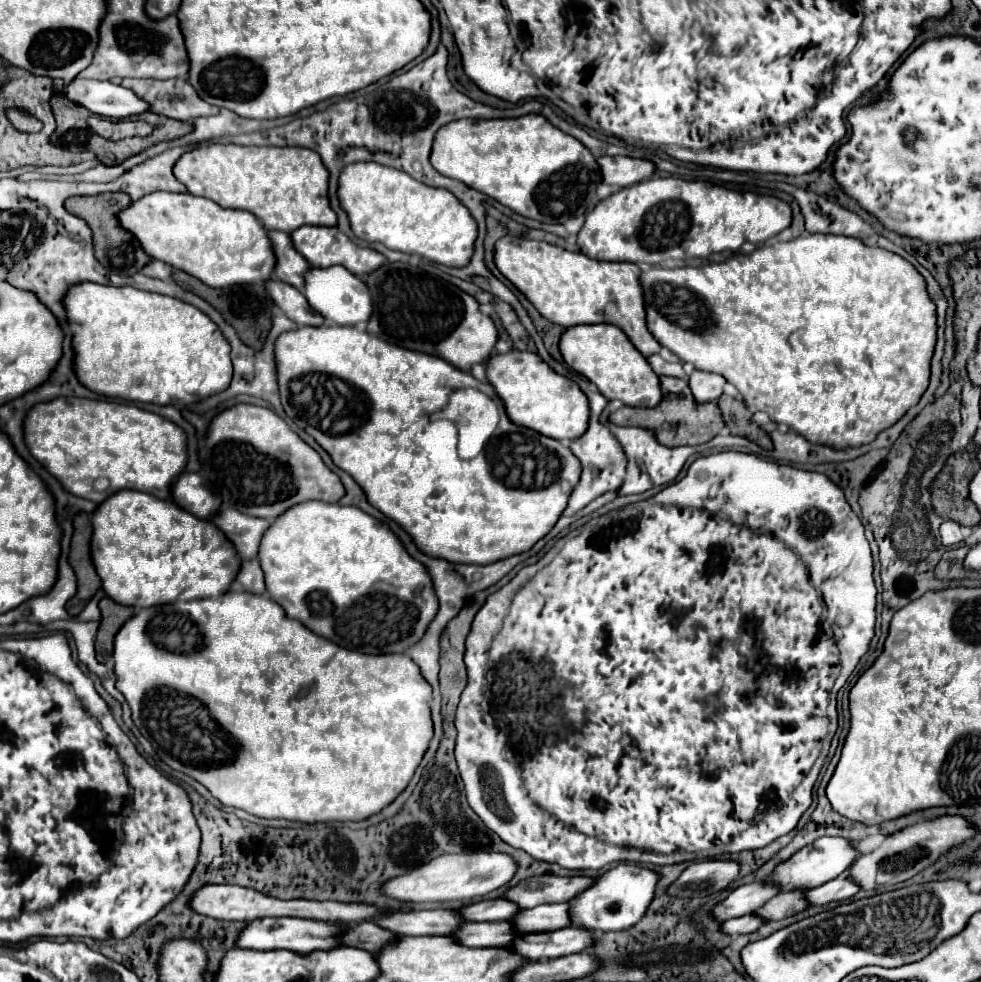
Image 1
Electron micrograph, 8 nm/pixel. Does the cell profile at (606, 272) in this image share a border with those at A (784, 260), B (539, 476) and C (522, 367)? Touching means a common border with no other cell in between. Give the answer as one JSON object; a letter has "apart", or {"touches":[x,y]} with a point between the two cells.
{"A":{"touches":[645,308]},"B":"apart","C":"apart"}

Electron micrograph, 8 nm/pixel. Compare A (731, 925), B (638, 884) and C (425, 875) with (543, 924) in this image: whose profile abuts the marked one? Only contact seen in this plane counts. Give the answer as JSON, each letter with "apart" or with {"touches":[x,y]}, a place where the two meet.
{"A":"apart","B":{"touches":[569,914]},"C":"apart"}

